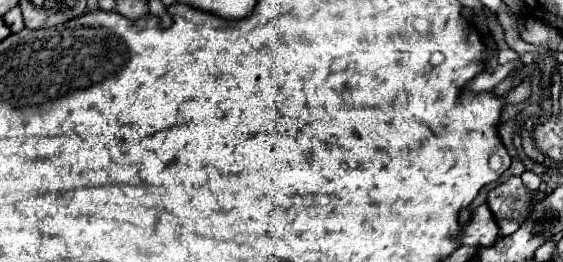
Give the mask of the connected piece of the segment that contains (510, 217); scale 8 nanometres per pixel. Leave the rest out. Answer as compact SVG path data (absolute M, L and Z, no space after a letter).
M510 177L506 183L496 185L488 193L488 205L492 207L496 221L500 221L502 237L512 235L516 227L520 227L524 219L528 219L532 201L534 193L526 189L520 177Z

